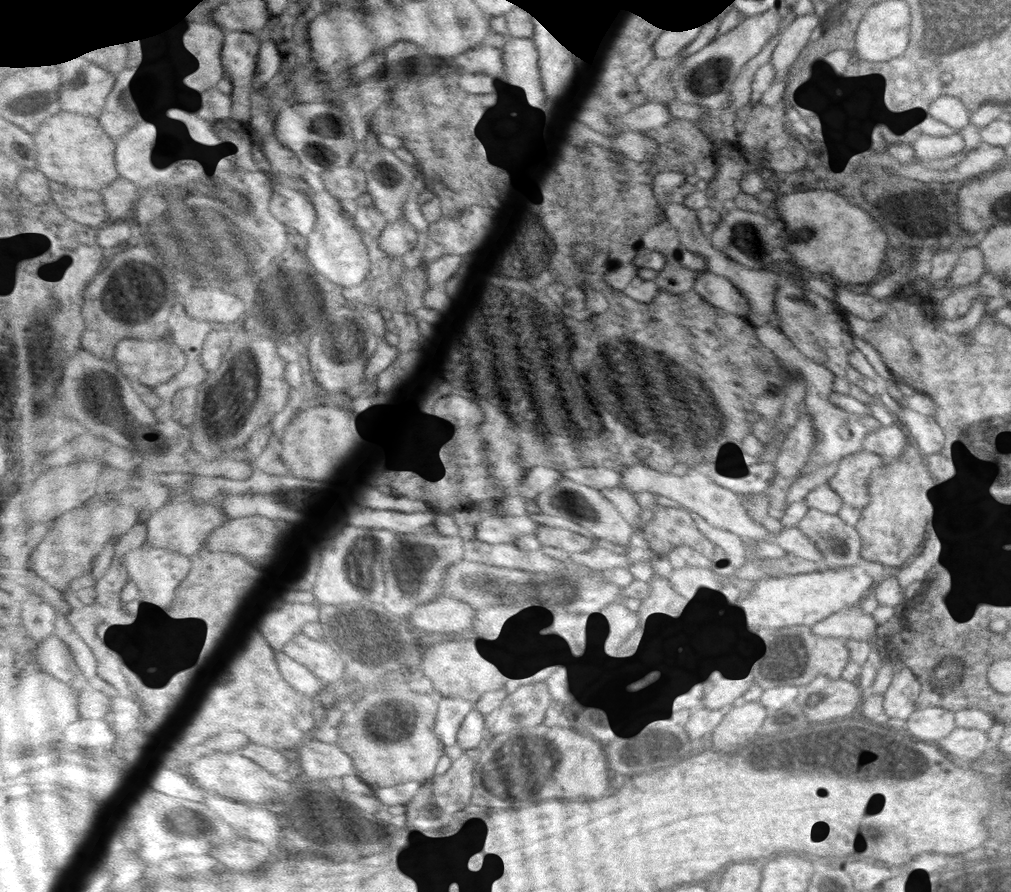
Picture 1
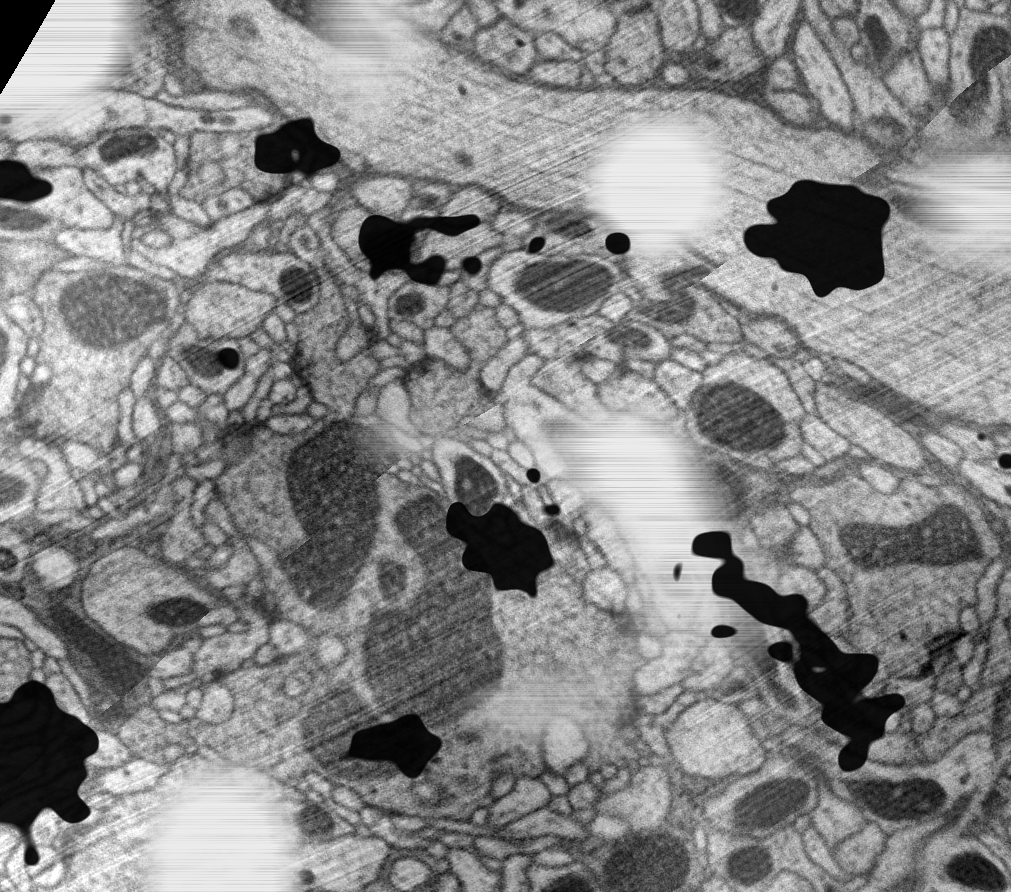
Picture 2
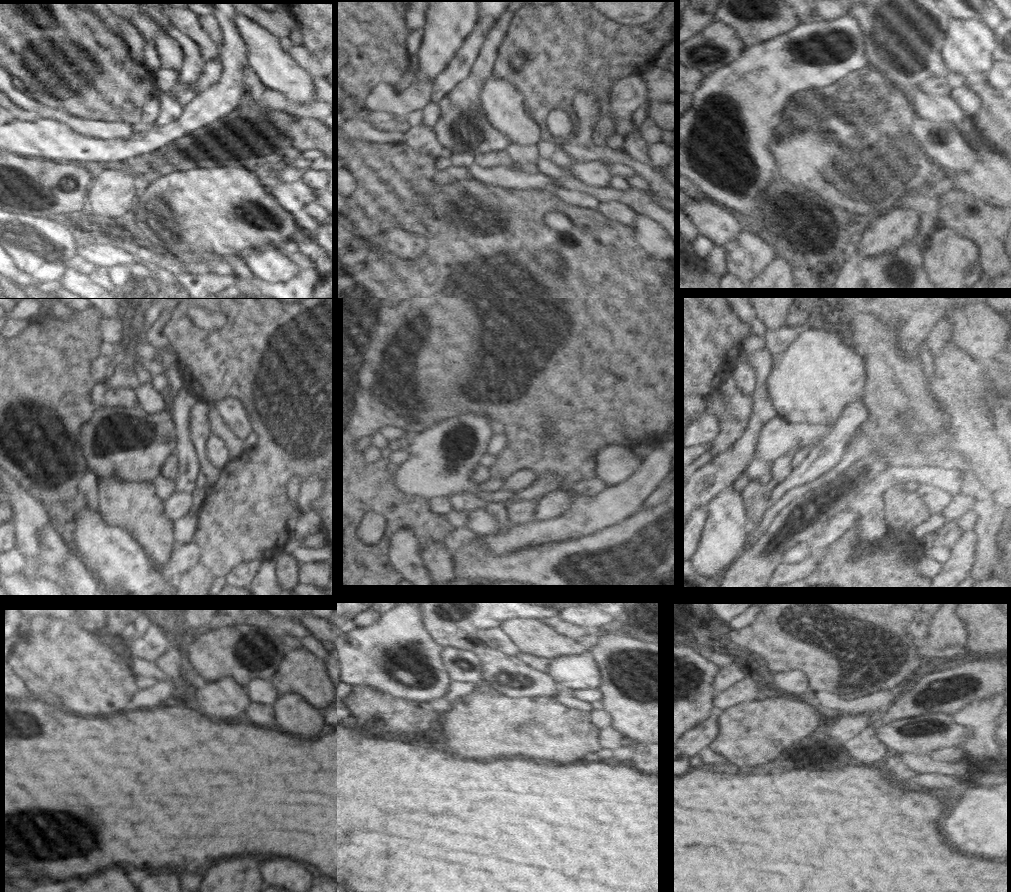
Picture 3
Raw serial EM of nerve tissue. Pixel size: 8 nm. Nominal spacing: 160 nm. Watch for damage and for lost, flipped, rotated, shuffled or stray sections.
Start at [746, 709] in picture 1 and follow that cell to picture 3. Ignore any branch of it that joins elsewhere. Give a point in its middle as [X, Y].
[294, 714]

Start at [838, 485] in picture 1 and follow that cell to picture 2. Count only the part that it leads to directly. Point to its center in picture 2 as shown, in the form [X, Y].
[211, 366]

